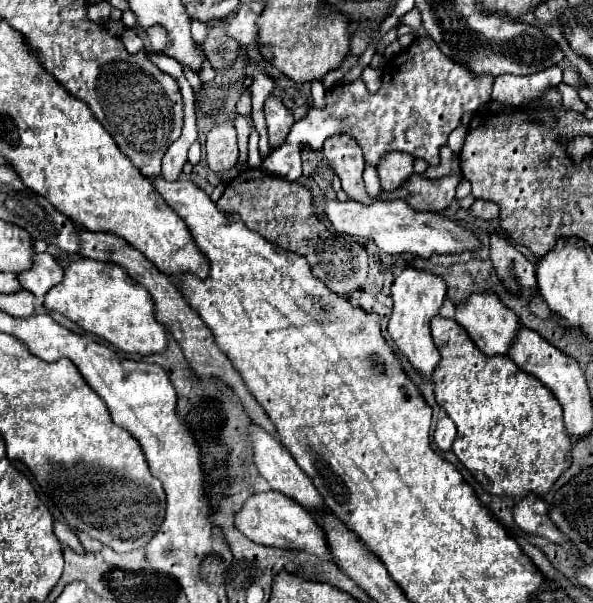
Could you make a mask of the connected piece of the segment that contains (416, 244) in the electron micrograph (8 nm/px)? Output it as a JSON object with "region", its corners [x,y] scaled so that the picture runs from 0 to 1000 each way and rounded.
{"region":[[[548,327],[545,333],[545,353],[558,367],[558,376],[568,386],[585,386],[599,393],[616,393],[632,400],[639,413],[649,420],[696,420],[713,430],[727,426],[730,420],[744,423],[777,423],[784,416],[801,416],[808,413],[808,400],[791,386],[784,376],[767,370],[757,360],[747,360],[740,353],[717,353],[717,350],[700,350],[690,343],[680,330],[663,330],[663,333],[642,333],[636,330],[629,340],[605,340],[599,333],[572,333],[572,330],[555,330]]]}

